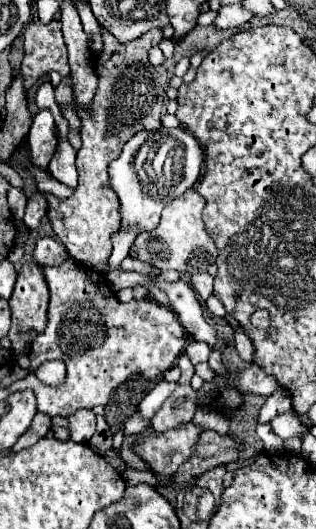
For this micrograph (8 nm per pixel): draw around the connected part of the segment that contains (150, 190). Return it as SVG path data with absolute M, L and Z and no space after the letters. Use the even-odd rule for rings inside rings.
M182 127L176 129L164 129L158 131L140 131L136 133L122 149L120 157L110 163L110 185L114 193L120 199L120 215L122 215L122 229L112 237L114 251L110 255L108 269L120 269L120 261L128 255L130 245L134 243L134 237L140 231L150 231L158 225L162 209L176 199L178 195L186 193L194 183L198 181L202 173L202 147L200 143ZM158 149L178 149L174 157L168 157L168 161L162 167L154 167L154 157Z

